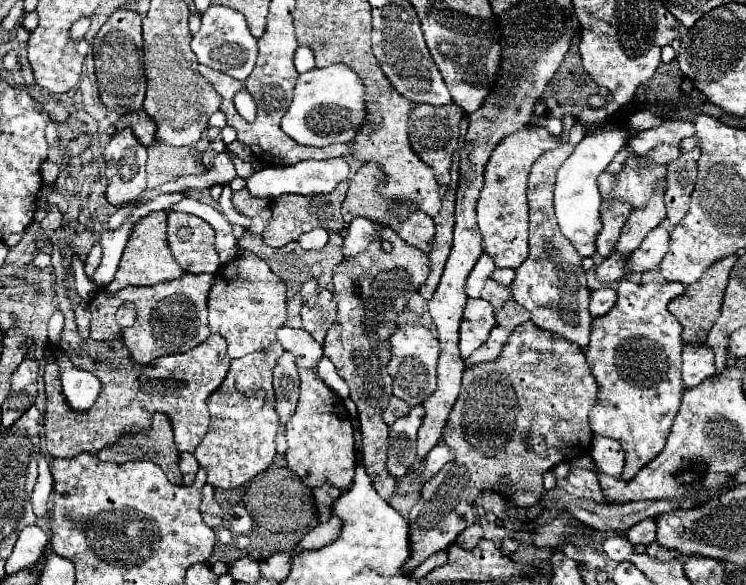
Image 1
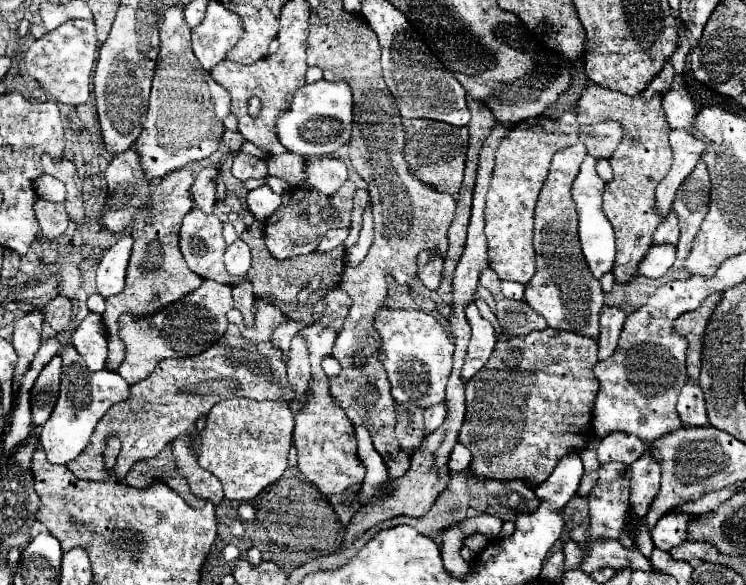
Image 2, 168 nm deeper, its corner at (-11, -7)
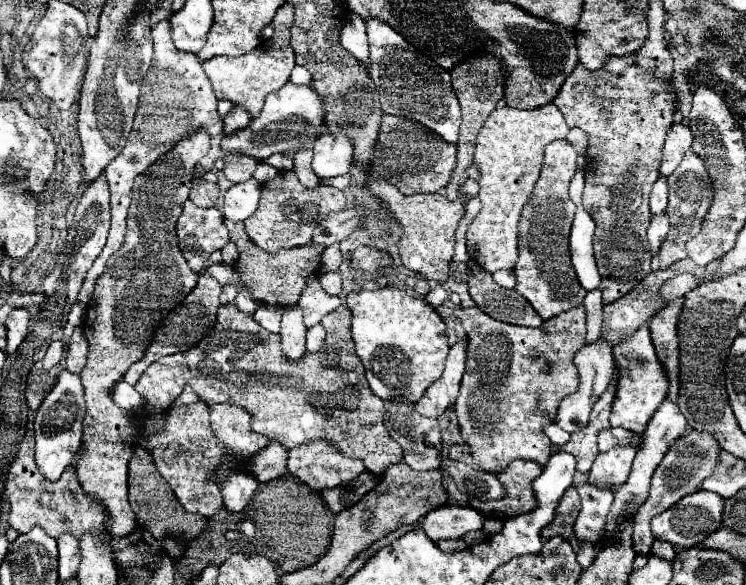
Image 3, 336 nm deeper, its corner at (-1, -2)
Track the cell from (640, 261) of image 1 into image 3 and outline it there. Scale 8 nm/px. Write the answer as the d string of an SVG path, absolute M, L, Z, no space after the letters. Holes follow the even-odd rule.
M660 175L650 193L652 215L660 215L662 211L666 211L666 205L668 205L668 185L666 185L666 179L662 179L662 175Z

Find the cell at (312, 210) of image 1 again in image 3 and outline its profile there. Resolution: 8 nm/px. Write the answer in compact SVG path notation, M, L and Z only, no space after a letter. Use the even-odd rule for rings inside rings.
M280 171L274 179L262 185L258 211L244 221L248 237L268 253L278 249L292 249L306 245L312 239L314 227L330 213L346 207L346 197L340 189L318 185L318 189L306 189L292 171Z

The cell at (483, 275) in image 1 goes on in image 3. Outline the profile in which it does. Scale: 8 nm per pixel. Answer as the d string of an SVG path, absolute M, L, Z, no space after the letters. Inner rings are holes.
M444 305L436 308L441 317L451 314L462 321L462 327L468 335L468 355L466 355L466 371L462 377L460 397L456 399L454 413L460 425L460 433L464 443L470 447L470 455L474 461L488 473L502 471L514 459L536 461L542 467L550 459L550 439L544 435L544 425L554 423L560 401L578 389L578 371L572 363L578 349L586 339L586 311L582 305L556 315L542 323L542 327L518 327L502 321L494 321L478 307L468 309L452 309Z

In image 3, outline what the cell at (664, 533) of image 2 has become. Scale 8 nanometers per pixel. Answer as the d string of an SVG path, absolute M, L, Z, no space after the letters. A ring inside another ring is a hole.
M696 491L696 493L690 493L690 495L682 497L668 511L660 513L658 517L654 517L652 519L652 531L654 531L654 535L658 539L668 541L674 547L680 547L680 549L696 547L696 545L702 543L702 539L706 539L708 535L712 535L714 531L720 529L720 525L722 525L722 511L724 511L724 499L718 493Z

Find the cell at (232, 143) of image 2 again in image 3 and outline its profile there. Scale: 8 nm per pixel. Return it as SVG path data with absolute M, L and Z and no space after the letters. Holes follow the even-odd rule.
M234 105L230 113L224 117L224 133L234 133L238 129L244 129L250 123L250 113L244 107Z

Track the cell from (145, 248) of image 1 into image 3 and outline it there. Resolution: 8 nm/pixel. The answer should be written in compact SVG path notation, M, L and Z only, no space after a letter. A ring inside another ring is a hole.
M200 129L186 139L180 139L174 149L160 155L142 175L138 175L132 187L126 241L106 261L106 269L96 281L82 323L88 339L88 363L80 373L86 395L86 415L82 437L84 449L74 469L78 483L90 501L106 507L106 515L110 517L106 529L116 537L130 535L138 525L128 503L128 461L138 445L138 423L130 411L112 401L110 387L124 377L130 363L142 359L162 319L196 287L198 273L188 267L180 253L176 221L188 199L194 167L208 151L210 137Z

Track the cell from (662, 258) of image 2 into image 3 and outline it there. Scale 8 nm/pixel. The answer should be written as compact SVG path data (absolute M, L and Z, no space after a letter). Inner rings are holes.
M666 213L654 215L650 221L650 227L648 227L648 243L650 243L652 253L656 253L660 249L666 233L668 233L668 215Z

